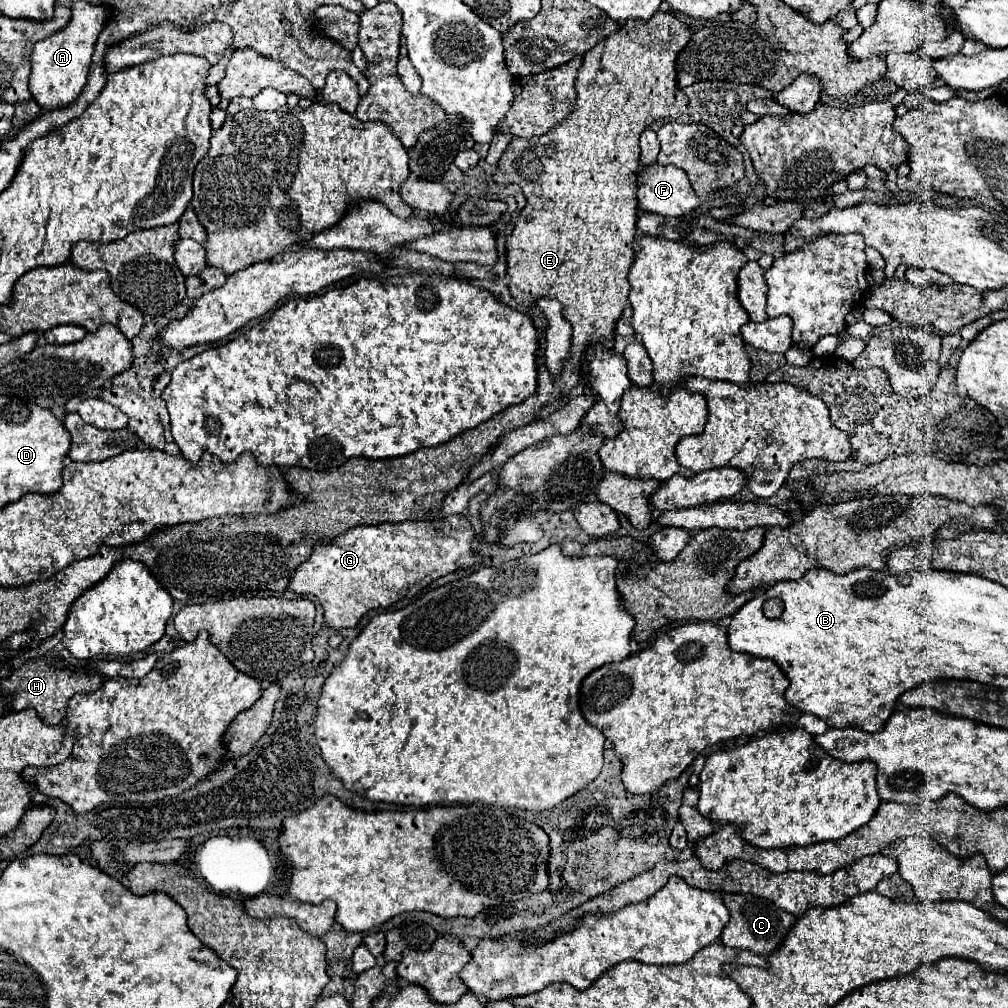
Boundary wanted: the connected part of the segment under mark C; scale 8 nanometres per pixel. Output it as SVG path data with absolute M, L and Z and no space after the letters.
M722 894L726 908L730 910L730 922L724 928L720 942L728 948L740 948L740 950L750 950L760 956L770 956L772 952L782 946L786 934L796 922L796 916L780 910L776 904L770 900L752 896L752 894Z

